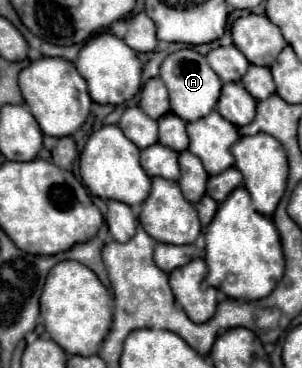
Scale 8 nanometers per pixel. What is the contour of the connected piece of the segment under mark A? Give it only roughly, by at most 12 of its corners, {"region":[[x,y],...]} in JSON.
{"region":[[178,50],[160,66],[170,108],[186,122],[210,114],[222,82],[206,58]]}

